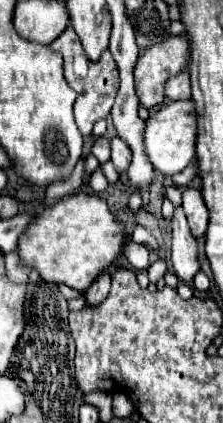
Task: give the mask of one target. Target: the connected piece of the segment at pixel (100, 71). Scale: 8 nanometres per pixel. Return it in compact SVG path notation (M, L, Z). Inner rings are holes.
M67 26L63 30L63 34L49 44L49 48L59 52L65 60L65 78L67 78L69 86L79 94L77 102L75 102L75 120L77 120L81 134L87 138L93 130L93 124L97 120L109 116L111 106L117 96L117 64L113 62L113 54L109 54L109 50L105 50L97 62L91 62L85 56L85 50L81 46L81 40L77 38L77 32L71 26Z

